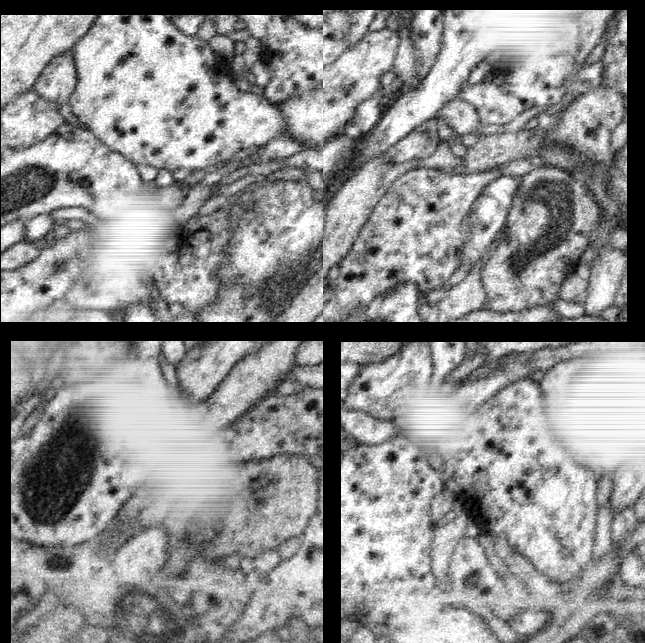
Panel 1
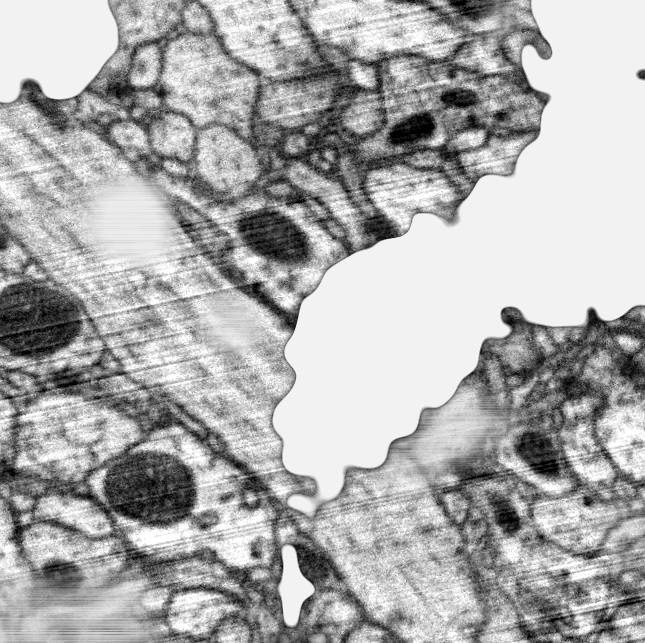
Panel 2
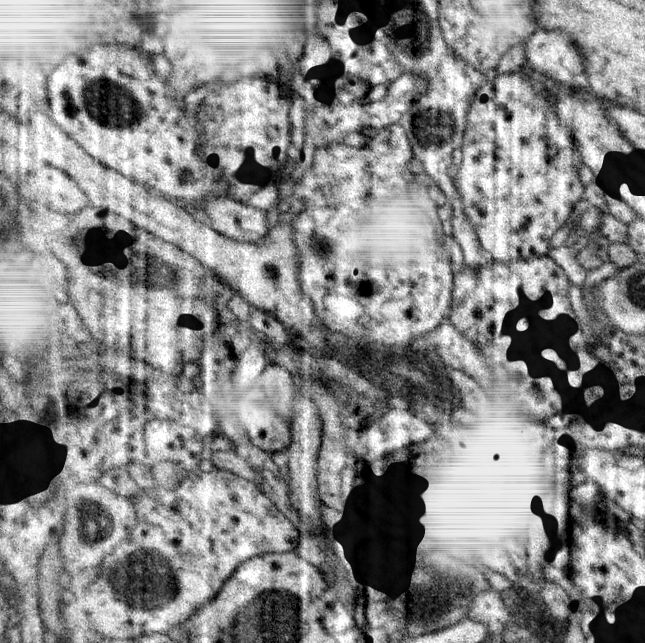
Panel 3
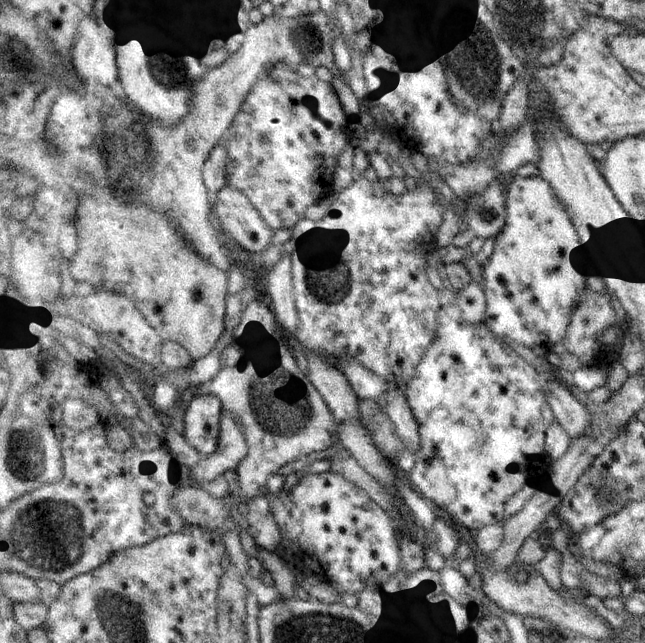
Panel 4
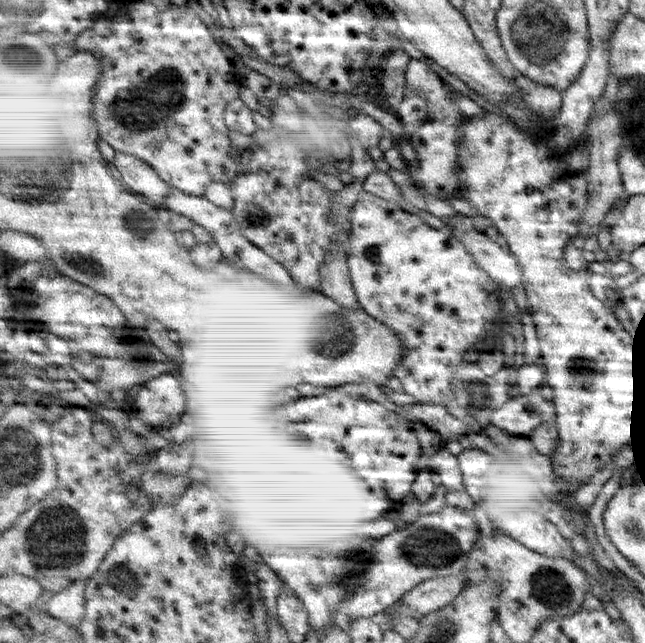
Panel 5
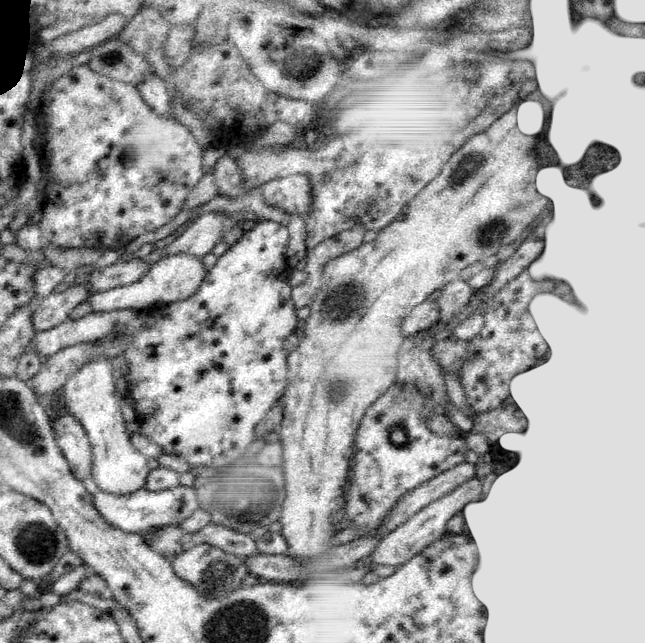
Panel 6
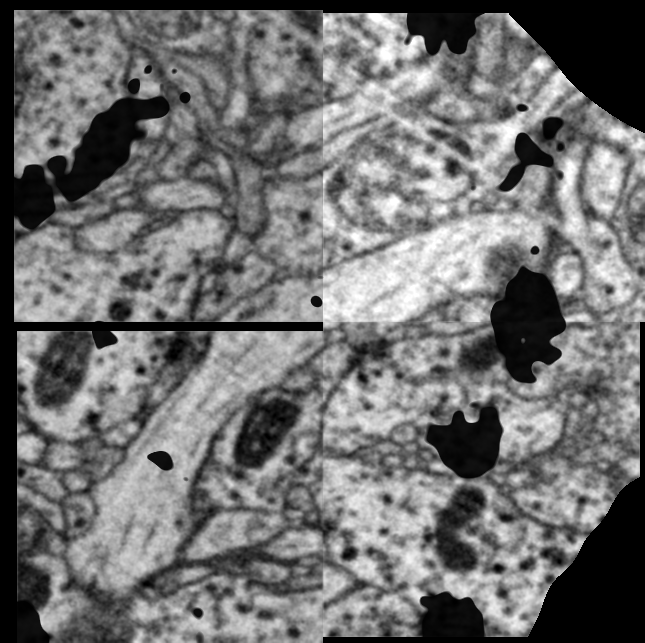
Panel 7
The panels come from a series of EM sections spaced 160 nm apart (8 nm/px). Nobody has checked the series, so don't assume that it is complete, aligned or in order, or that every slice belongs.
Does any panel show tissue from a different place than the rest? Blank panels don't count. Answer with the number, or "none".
2

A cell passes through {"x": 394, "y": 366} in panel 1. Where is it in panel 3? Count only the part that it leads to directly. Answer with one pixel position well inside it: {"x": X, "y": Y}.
{"x": 270, "y": 431}

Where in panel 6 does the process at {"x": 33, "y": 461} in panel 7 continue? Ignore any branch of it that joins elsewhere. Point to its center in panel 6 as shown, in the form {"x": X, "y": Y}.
{"x": 142, "y": 511}

